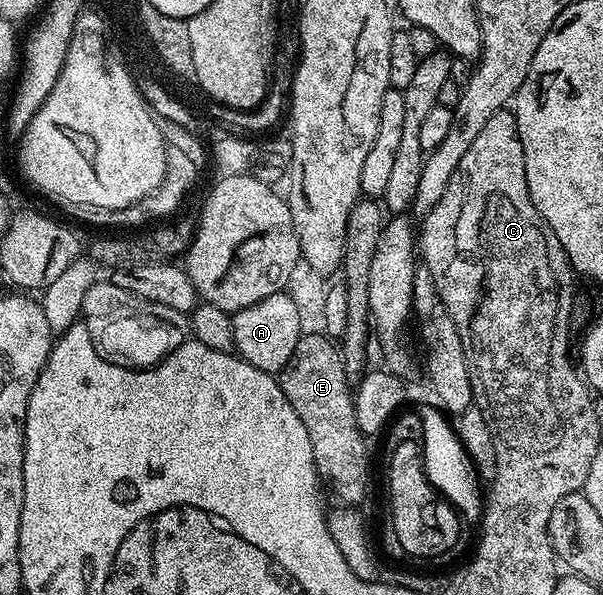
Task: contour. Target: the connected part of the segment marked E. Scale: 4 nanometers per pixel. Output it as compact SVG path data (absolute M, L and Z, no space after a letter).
M302 334L299 337L293 358L278 373L277 379L285 398L297 410L297 418L301 418L301 426L305 426L305 434L309 434L309 446L313 446L313 462L315 473L320 481L329 483L335 487L335 496L344 500L344 505L359 506L363 495L367 492L367 444L368 437L357 426L355 417L355 398L353 384L349 379L349 373L343 363L343 357L336 341L326 334Z

